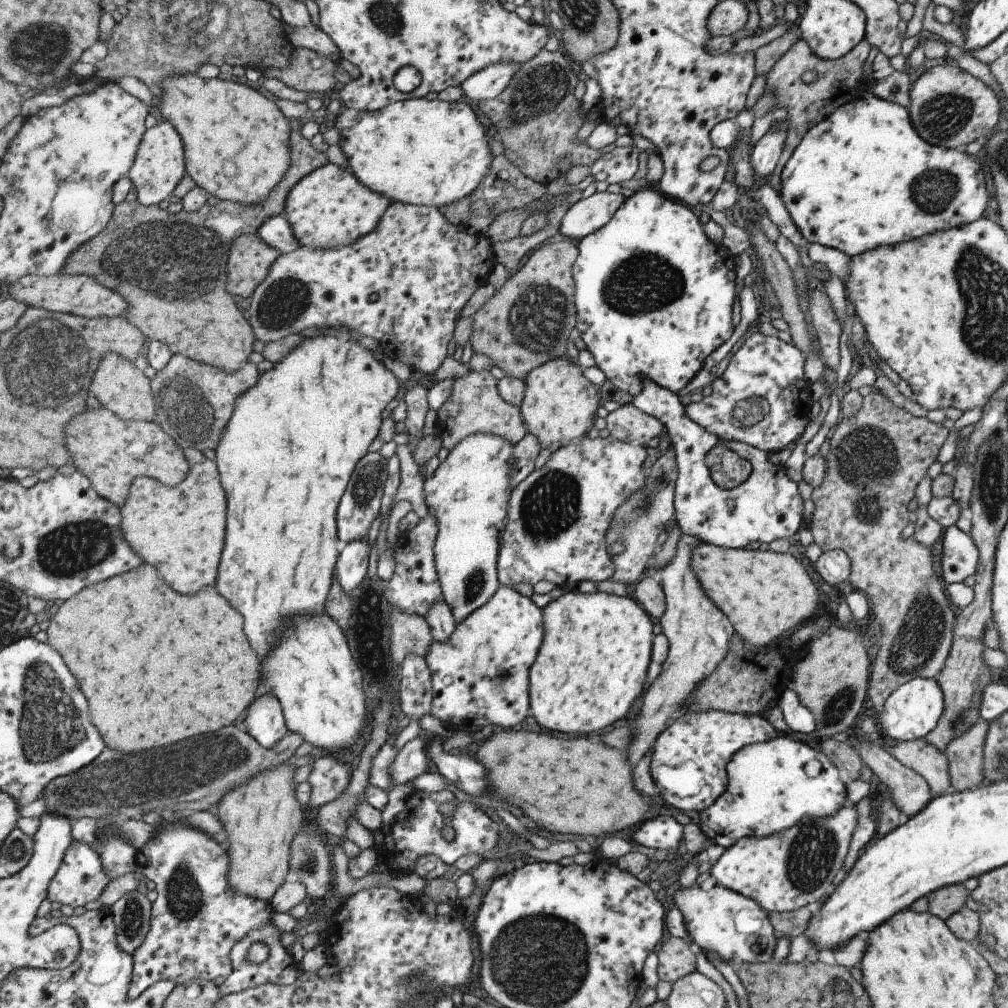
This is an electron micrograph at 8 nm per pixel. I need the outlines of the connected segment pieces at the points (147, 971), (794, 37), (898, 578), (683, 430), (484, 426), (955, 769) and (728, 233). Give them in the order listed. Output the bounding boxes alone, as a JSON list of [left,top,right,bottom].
[[128,812,273,1001],[753,23,801,75],[808,390,956,712],[632,379,803,549],[435,371,527,450],[945,720,988,791],[694,202,751,254]]

